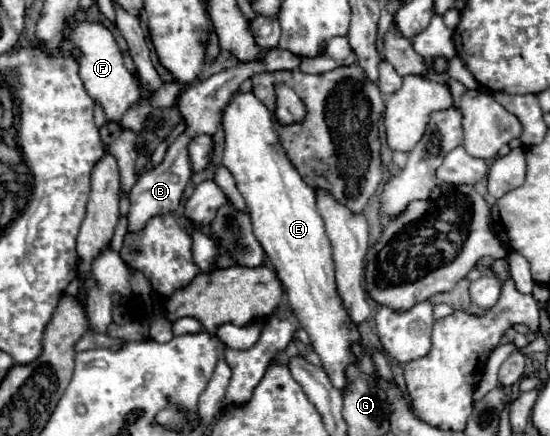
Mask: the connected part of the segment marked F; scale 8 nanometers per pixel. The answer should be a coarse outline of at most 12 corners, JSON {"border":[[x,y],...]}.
{"border":[[97,21],[73,27],[81,79],[109,121],[143,93]]}

